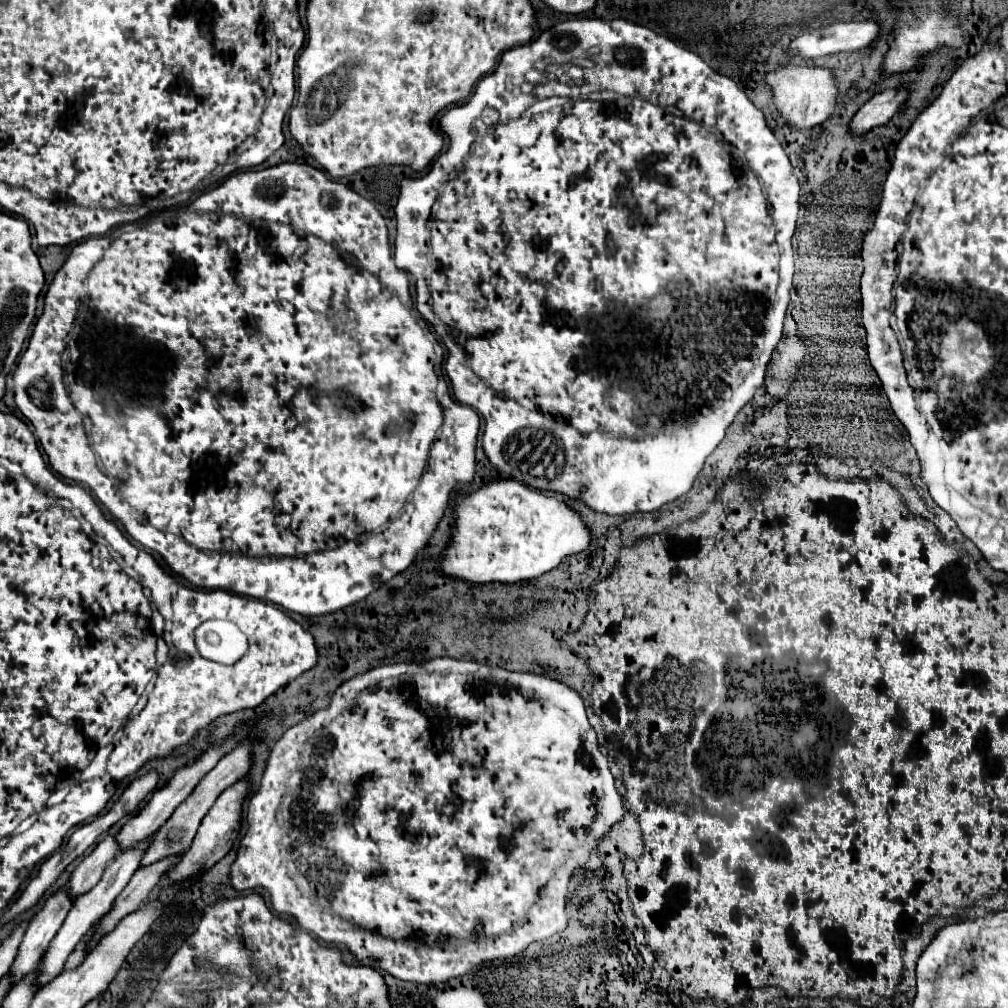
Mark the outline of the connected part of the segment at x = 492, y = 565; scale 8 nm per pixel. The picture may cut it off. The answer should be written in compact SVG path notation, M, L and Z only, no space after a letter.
M499 479L499 481L491 481L487 487L479 489L477 493L473 495L457 495L457 521L455 521L455 527L453 527L453 537L449 541L449 547L445 549L443 553L443 559L441 559L441 569L445 575L451 575L451 577L457 577L457 579L463 579L463 581L469 581L469 583L491 583L491 581L499 581L499 583L519 583L519 581L529 581L529 579L535 579L551 569L555 569L561 559L565 555L573 555L573 553L579 553L583 551L585 547L589 545L589 531L585 527L585 523L579 519L577 513L573 513L565 503L559 503L555 497L545 497L521 483L517 483L515 479Z

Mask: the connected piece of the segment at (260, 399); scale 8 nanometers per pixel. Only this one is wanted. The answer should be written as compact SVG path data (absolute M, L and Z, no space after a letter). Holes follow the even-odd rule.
M281 163L281 165L275 165L275 167L261 169L261 171L255 171L255 169L249 169L249 171L243 171L243 173L237 171L231 177L227 177L219 187L211 189L209 193L203 193L191 205L163 209L163 211L153 213L153 215L149 215L141 221L121 225L119 229L113 231L117 235L99 237L99 239L91 237L85 243L73 247L71 255L67 257L65 265L57 271L49 291L45 295L43 315L35 323L35 331L29 339L29 345L27 345L25 353L19 357L17 369L13 373L15 403L17 403L19 411L33 423L35 435L37 435L43 451L49 457L51 469L55 473L59 473L63 479L71 479L71 481L77 481L77 483L89 487L95 493L95 497L109 509L111 517L121 521L125 531L141 547L159 553L163 557L163 561L167 563L167 567L175 575L183 577L185 581L189 581L193 587L199 587L199 589L225 589L225 591L231 591L231 593L237 593L237 595L243 595L243 597L253 597L253 599L259 599L259 601L271 601L271 603L277 603L279 607L283 607L287 611L311 617L311 615L327 615L327 613L341 611L341 609L365 599L369 593L377 591L383 583L391 581L397 573L405 571L415 561L417 553L427 545L427 541L431 539L431 535L437 529L439 521L443 519L445 509L449 507L449 501L451 501L451 493L453 491L459 493L461 489L465 489L467 485L473 483L479 415L473 409L469 409L467 405L453 403L453 399L449 395L443 372L440 374L442 370L441 363L443 362L442 355L437 352L435 343L444 346L435 338L434 333L429 330L427 323L421 318L414 306L409 291L409 273L397 269L397 265L393 261L391 245L389 245L389 229L387 228L388 225L385 223L383 215L375 209L375 205L371 201L367 201L365 197L361 197L359 193L355 193L349 185L339 183L339 181L331 181L321 169L315 169L307 163ZM207 337L219 341L219 355L209 355L207 353L207 349L205 349L205 343L209 343Z

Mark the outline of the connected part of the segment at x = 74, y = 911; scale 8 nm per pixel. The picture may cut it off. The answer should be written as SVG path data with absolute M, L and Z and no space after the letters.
M153 835L147 837L147 839L143 839L143 841L139 841L139 843L135 843L133 847L125 849L123 853L119 853L119 857L115 857L115 861L111 861L111 865L107 865L107 869L105 869L101 881L99 881L93 889L89 889L87 893L79 895L79 897L73 901L73 907L71 907L71 911L69 911L69 915L67 915L63 927L59 929L59 933L55 935L55 939L51 941L51 945L49 945L45 957L43 957L43 969L41 969L41 975L37 977L37 981L39 981L41 985L45 985L47 981L51 981L51 977L55 977L55 975L61 973L67 955L75 949L75 945L79 943L79 939L89 931L89 927L91 927L99 917L103 917L105 913L111 911L111 905L115 903L115 899L117 899L117 895L123 891L123 887L129 883L131 875L139 869L141 859L143 859L143 855L147 853L147 849L149 849L151 843L153 843Z

